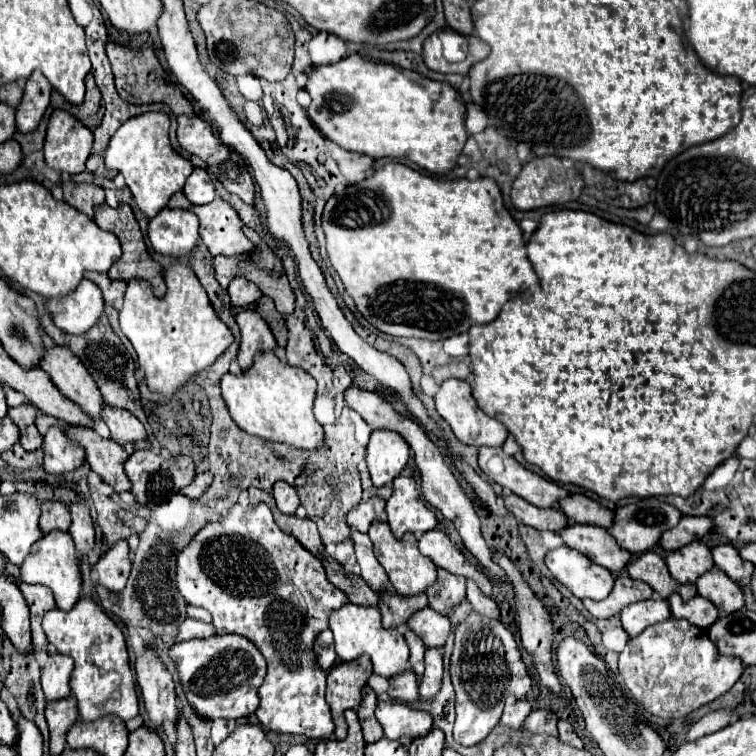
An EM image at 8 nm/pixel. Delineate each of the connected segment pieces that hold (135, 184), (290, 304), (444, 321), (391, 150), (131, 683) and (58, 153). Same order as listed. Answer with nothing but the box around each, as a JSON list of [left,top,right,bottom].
[[105,112,193,218],[213,226,295,318],[323,162,539,340],[305,54,469,174],[43,596,139,722],[43,110,93,174]]

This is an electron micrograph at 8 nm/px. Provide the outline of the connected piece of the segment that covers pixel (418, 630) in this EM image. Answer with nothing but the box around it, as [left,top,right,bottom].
[407,608,451,648]

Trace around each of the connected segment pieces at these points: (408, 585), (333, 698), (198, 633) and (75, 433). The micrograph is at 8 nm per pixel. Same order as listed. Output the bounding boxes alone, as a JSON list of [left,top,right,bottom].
[[367,520,437,596],[327,656,373,740],[169,618,265,720],[67,426,131,492]]

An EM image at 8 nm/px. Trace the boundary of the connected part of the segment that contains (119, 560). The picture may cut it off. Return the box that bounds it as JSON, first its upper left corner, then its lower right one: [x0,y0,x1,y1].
[93,540,131,592]

